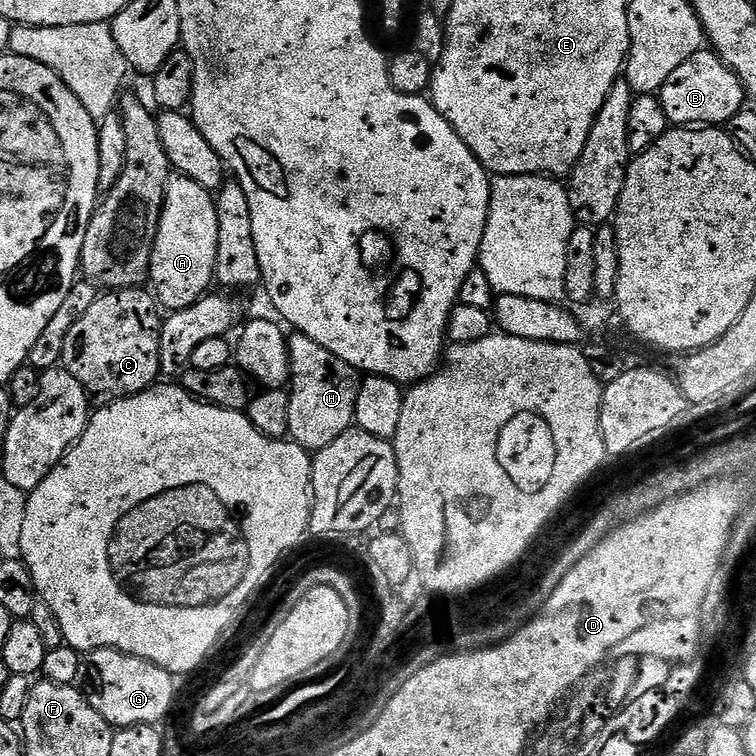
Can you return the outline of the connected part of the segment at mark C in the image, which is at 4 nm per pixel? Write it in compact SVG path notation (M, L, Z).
M143 287L118 288L97 295L94 306L70 326L62 366L93 397L133 396L153 387L161 375L158 346L162 312L151 291Z

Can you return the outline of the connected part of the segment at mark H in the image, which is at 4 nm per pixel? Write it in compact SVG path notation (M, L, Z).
M288 336L288 374L290 377L290 426L288 436L315 454L330 446L334 438L353 427L356 419L357 373L342 358L330 354L314 338Z

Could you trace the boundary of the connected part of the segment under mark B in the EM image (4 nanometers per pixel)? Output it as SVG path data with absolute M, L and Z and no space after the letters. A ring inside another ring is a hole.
M712 50L695 52L661 86L658 99L672 126L724 126L745 107L746 93L731 68Z

